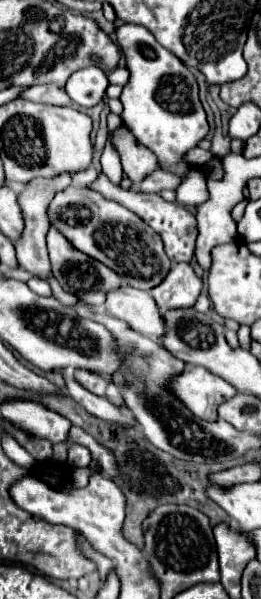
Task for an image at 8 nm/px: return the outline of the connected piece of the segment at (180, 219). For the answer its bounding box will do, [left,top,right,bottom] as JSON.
[88,174,198,262]

